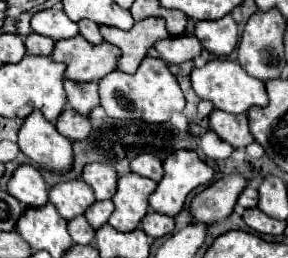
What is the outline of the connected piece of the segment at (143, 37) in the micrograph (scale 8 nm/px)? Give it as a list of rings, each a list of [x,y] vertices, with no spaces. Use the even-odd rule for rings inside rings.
[[[146,18],[134,24],[130,32],[114,30],[110,26],[100,26],[106,42],[118,46],[122,50],[122,58],[118,62],[118,70],[126,74],[134,74],[140,62],[146,58],[148,50],[162,38],[168,38],[168,30],[162,18]]]

